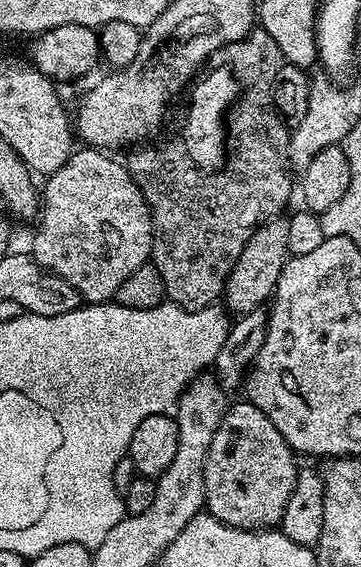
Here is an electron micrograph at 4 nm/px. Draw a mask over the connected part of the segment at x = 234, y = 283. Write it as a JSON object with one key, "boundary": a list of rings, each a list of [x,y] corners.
{"boundary":[[[284,216],[274,217],[273,220],[259,226],[251,235],[251,239],[247,239],[247,247],[243,247],[243,255],[235,259],[235,267],[229,278],[225,280],[223,305],[230,314],[250,313],[262,308],[272,298],[273,291],[279,283],[279,275],[291,256],[287,247],[288,226],[288,220]]]}

